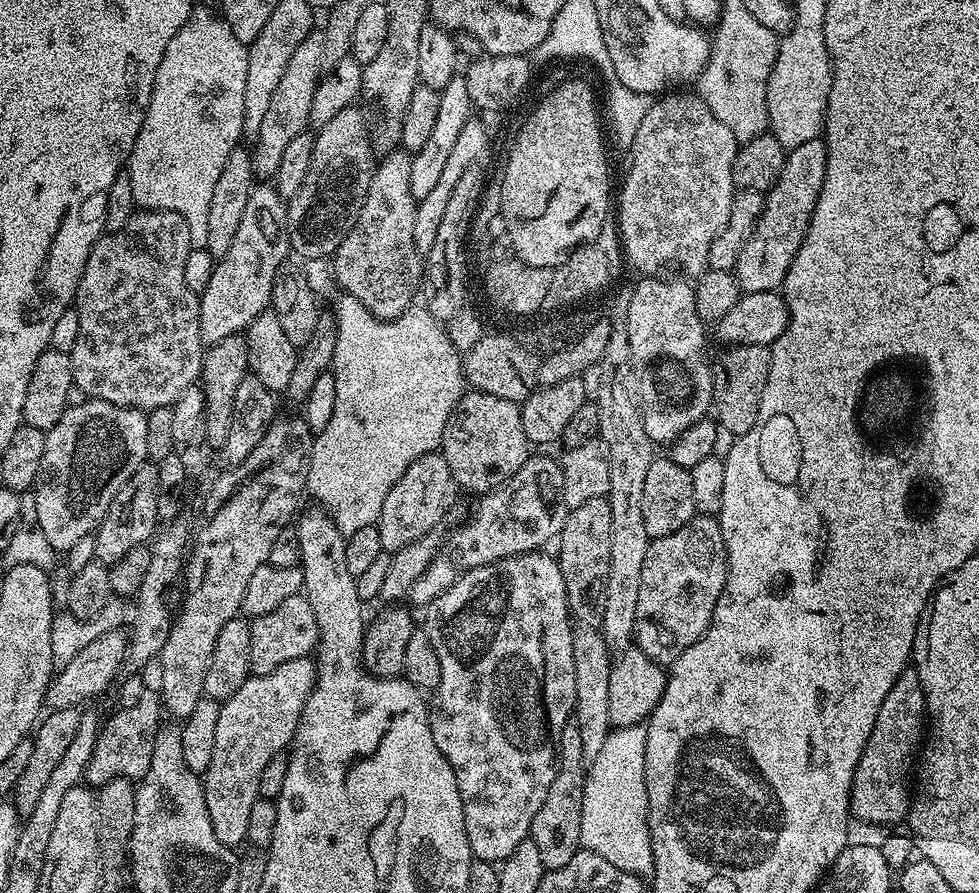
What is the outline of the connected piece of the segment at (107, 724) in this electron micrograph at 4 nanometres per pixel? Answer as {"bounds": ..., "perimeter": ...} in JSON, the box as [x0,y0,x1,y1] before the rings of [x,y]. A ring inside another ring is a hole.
{"bounds":[84,690,162,789],"perimeter":[[[145,690],[142,698],[138,698],[138,702],[125,704],[117,709],[109,720],[103,721],[94,746],[94,754],[84,771],[84,780],[93,789],[100,788],[119,776],[139,782],[144,779],[146,770],[150,770],[150,754],[154,754],[154,738],[162,727],[161,697],[155,691]]]}

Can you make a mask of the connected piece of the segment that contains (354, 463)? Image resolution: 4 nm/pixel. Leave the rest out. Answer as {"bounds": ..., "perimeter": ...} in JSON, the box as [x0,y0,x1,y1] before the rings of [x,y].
{"bounds":[307,294,466,538],"perimeter":[[[344,294],[341,297],[336,304],[336,312],[334,311],[336,345],[330,369],[334,378],[334,414],[330,414],[330,422],[327,424],[326,430],[315,433],[312,441],[307,491],[310,496],[312,492],[313,498],[316,499],[313,501],[327,512],[328,517],[334,522],[334,526],[338,526],[340,533],[347,538],[350,534],[354,534],[354,530],[375,524],[380,519],[382,502],[386,502],[386,494],[390,494],[390,486],[394,486],[394,482],[398,482],[398,478],[402,478],[402,474],[406,472],[406,466],[410,466],[410,462],[414,462],[419,456],[425,456],[427,452],[439,449],[442,430],[446,426],[454,406],[466,391],[466,381],[461,349],[452,345],[452,336],[444,329],[447,327],[441,321],[433,318],[427,308],[409,306],[396,320],[380,320],[376,316],[371,316],[366,310],[366,306],[362,306],[362,302],[358,302],[352,296]]]}

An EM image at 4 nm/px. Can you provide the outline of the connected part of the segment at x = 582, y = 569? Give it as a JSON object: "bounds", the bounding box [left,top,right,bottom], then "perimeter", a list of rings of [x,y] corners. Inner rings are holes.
{"bounds":[558,496,610,629],"perimeter":[[[607,496],[590,498],[571,509],[558,537],[558,559],[571,619],[585,628],[599,629],[606,614],[606,582],[610,574],[610,502]]]}

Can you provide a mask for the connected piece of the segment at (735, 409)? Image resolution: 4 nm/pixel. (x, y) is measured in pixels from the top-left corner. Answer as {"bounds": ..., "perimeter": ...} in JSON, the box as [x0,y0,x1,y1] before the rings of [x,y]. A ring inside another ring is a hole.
{"bounds":[712,344,772,438],"perimeter":[[[733,344],[723,351],[712,364],[712,408],[717,425],[735,438],[749,432],[754,422],[758,422],[762,390],[766,390],[766,378],[770,378],[772,350],[768,346]]]}

